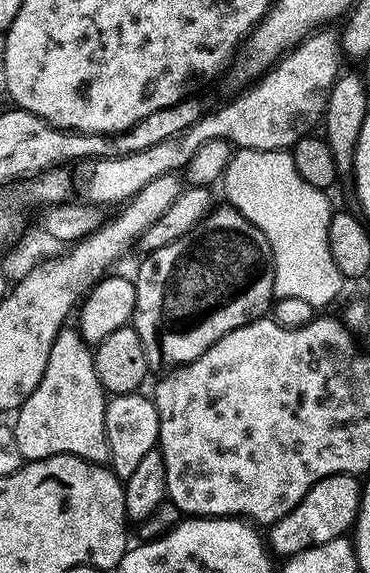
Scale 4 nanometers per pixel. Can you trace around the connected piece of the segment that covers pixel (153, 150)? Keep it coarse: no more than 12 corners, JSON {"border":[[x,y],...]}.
{"border":[[201,122],[137,154],[80,164],[84,200],[120,204],[186,168]]}

